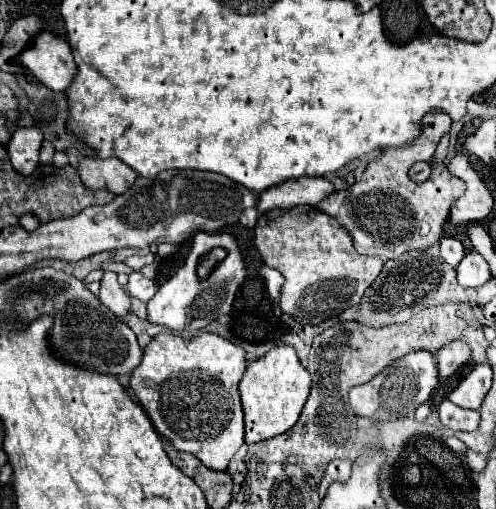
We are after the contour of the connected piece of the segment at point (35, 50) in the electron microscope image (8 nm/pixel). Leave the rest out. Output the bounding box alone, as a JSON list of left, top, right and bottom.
[22,29,76,91]

